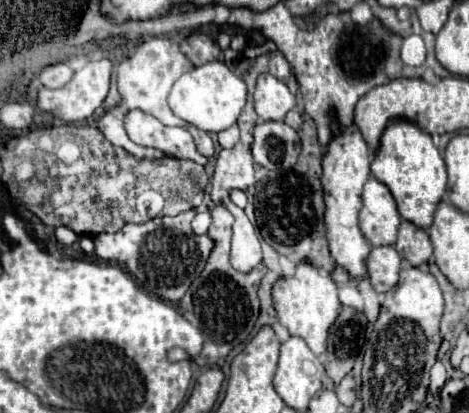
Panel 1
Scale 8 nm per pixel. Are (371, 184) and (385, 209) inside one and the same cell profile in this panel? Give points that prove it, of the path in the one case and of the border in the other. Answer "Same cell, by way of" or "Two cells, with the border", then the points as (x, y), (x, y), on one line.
Same cell, by way of (379, 203)

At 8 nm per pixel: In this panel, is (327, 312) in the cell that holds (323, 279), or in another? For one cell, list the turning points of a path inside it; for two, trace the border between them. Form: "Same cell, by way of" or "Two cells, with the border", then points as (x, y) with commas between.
Same cell, by way of (321, 296)

